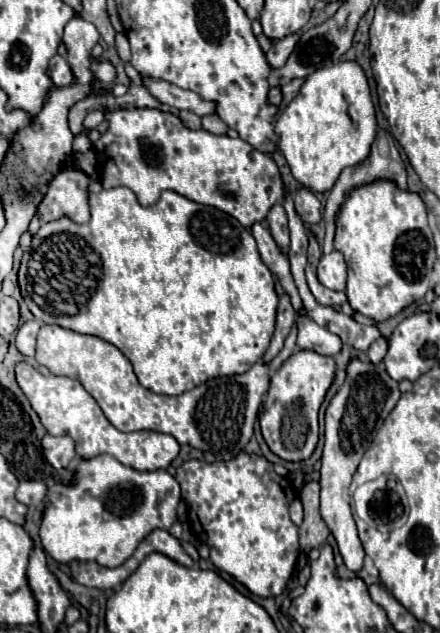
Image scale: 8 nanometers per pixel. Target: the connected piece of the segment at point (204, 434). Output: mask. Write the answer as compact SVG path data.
M294 323L280 355L270 363L256 363L242 375L216 377L192 391L186 391L178 397L156 395L142 387L132 371L130 361L124 353L94 335L80 335L58 325L42 325L38 333L36 361L50 369L54 375L66 375L78 379L84 389L96 399L106 419L118 431L156 431L176 437L180 445L190 445L200 451L212 453L218 461L230 461L248 445L254 423L258 417L262 395L268 389L270 369L278 369L290 353L297 350L297 326Z

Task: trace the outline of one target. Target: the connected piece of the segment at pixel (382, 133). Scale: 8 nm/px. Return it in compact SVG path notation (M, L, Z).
M378 129L376 141L374 141L374 145L372 145L372 149L370 149L370 155L368 155L364 161L360 161L360 163L356 163L356 165L352 165L352 167L346 167L346 169L340 173L334 189L330 191L330 197L328 197L326 209L324 209L324 221L326 221L326 237L324 237L324 243L322 243L322 253L324 253L324 255L328 255L328 253L334 251L334 247L332 247L332 239L334 239L334 217L336 217L338 207L342 205L344 195L346 195L350 189L354 189L354 187L358 187L358 185L364 185L364 183L372 183L372 181L376 181L376 179L390 179L390 181L398 183L398 187L406 189L406 169L404 169L404 163L402 163L402 159L400 159L400 153L398 153L398 149L396 149L394 137L392 137L392 133L390 133L388 129Z

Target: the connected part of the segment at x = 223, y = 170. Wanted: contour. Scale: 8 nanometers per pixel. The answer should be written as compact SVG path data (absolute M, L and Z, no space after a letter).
M160 109L104 111L104 119L108 121L108 129L96 141L96 155L102 163L102 187L128 187L136 193L138 203L144 207L156 203L160 191L170 189L180 193L182 197L188 197L190 201L212 205L232 215L236 221L240 221L242 227L250 229L254 223L264 221L268 211L284 197L282 177L274 159L256 151L242 139L230 139L228 135L218 137L202 129L192 131L176 115L164 113Z

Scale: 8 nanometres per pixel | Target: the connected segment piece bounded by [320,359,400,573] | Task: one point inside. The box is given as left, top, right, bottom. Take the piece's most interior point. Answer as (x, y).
(355, 414)

